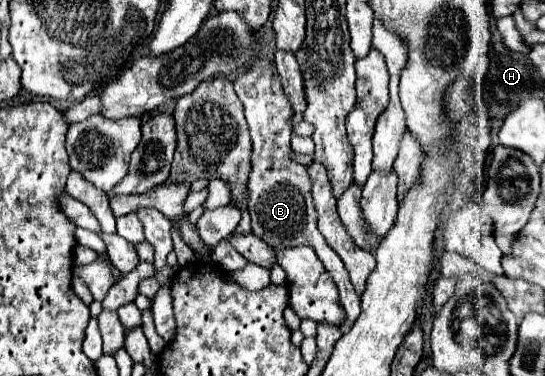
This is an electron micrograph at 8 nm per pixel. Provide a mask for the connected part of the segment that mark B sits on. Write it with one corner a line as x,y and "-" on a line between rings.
256,59
252,67
234,81
238,99
244,105
250,139
252,139
252,169
248,175
248,207
252,215
252,233
264,239
270,247
312,245
324,263
328,275
334,279
340,295
340,305
346,311
344,327
348,329
360,315
360,299
348,279
342,259
328,247
316,229
316,209
310,197
310,179
304,165
290,159
290,117
292,109
282,93
280,77
268,59

